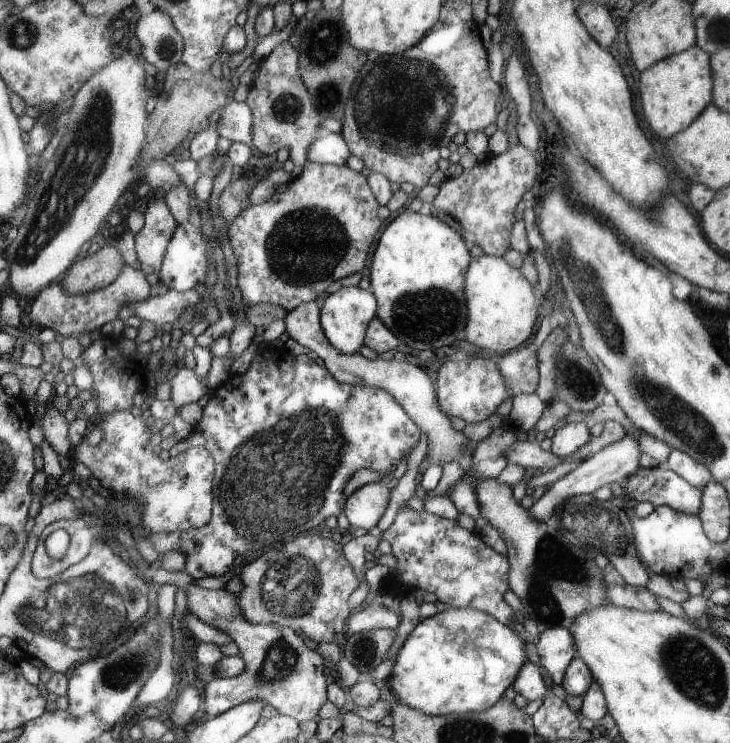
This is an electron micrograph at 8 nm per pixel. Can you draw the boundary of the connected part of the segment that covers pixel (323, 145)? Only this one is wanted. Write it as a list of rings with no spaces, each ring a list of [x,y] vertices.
[[[327,132],[312,142],[308,150],[309,161],[318,164],[342,166],[346,165],[350,156],[349,146],[341,133]]]

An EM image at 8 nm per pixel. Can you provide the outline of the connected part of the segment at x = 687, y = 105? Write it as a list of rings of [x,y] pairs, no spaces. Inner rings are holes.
[[[698,45],[656,62],[640,76],[640,100],[650,128],[670,138],[692,125],[713,102],[711,55]]]

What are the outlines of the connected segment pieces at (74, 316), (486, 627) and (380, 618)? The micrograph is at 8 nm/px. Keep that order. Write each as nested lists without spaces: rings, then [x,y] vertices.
[[[128,265],[122,268],[122,272],[118,274],[118,278],[112,284],[95,291],[84,292],[84,294],[68,294],[60,286],[60,281],[52,282],[32,299],[31,322],[56,330],[64,339],[68,337],[78,339],[81,334],[90,334],[95,330],[100,331],[104,324],[118,318],[118,312],[128,302],[146,300],[150,296],[150,287],[146,275]]]
[[[448,608],[442,612],[437,612],[431,617],[424,618],[409,634],[408,639],[404,642],[404,645],[398,651],[395,658],[394,666],[388,680],[392,684],[392,690],[394,694],[398,695],[398,702],[403,705],[411,706],[416,710],[422,710],[426,714],[432,716],[450,714],[452,712],[468,712],[468,710],[484,711],[488,710],[492,705],[496,705],[501,697],[504,696],[504,692],[509,688],[517,674],[520,672],[522,664],[527,660],[526,654],[526,641],[522,640],[515,630],[512,630],[509,626],[504,626],[502,622],[498,622],[497,618],[486,614],[479,610],[471,608]]]
[[[370,605],[359,608],[350,615],[350,622],[346,622],[346,632],[349,635],[378,629],[396,629],[401,617],[396,610],[380,605]]]

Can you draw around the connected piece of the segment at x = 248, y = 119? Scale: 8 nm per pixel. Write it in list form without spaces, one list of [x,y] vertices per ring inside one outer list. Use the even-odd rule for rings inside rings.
[[[230,101],[217,122],[219,136],[252,145],[253,111],[246,102]]]

